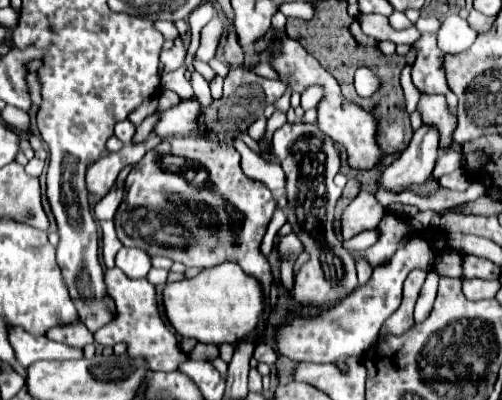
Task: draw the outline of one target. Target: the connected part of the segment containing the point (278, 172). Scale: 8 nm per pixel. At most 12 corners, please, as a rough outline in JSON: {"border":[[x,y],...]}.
{"border":[[233,140],[241,167],[250,178],[270,190],[286,186],[284,170],[264,160],[242,140]]}

